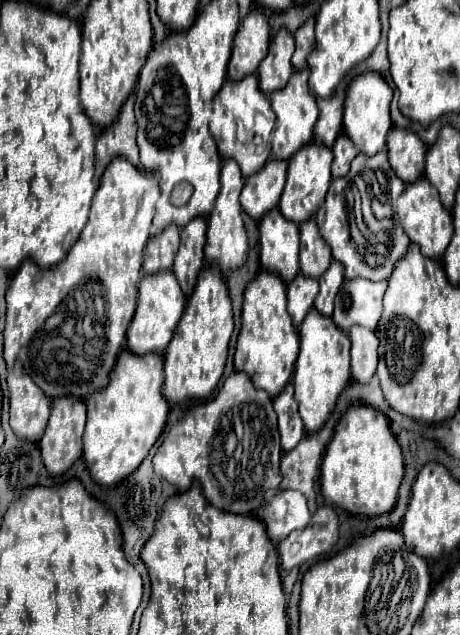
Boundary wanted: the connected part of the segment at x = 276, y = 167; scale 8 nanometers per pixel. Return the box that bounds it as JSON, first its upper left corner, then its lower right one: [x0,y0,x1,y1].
[240,160,286,220]

